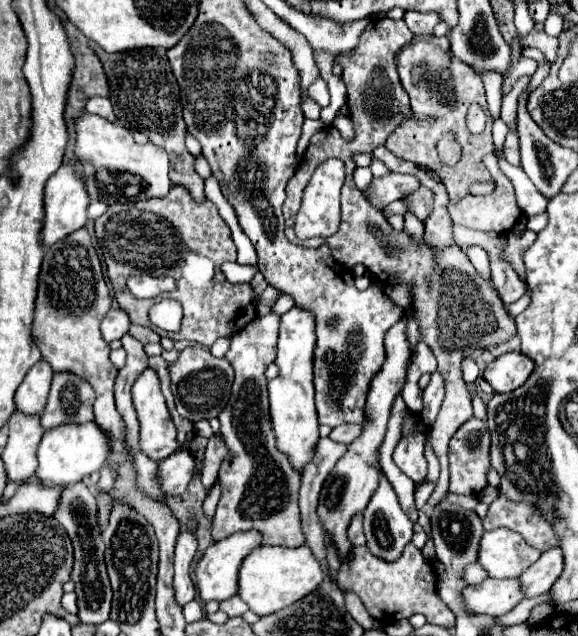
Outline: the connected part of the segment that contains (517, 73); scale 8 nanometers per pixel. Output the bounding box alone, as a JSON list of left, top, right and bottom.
[504,56,538,92]

